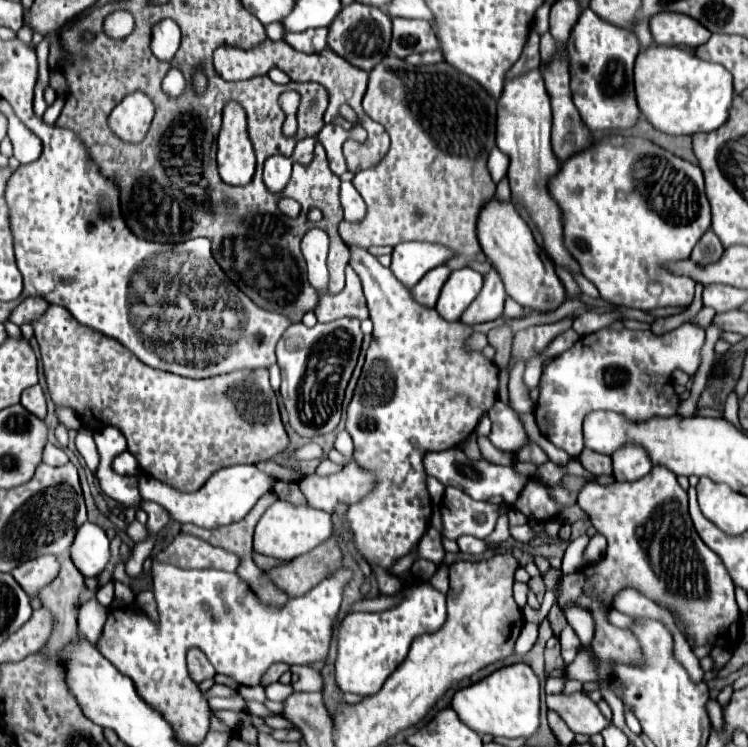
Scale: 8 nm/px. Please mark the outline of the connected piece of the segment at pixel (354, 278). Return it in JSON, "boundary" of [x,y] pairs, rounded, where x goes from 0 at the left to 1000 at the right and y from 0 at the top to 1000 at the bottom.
{"boundary":[[[464,356],[461,368],[459,391],[437,394],[434,388],[429,388],[429,399],[424,404],[424,412],[418,415],[426,431],[445,431],[461,423],[480,428],[491,426],[491,407],[479,368],[468,356]]]}

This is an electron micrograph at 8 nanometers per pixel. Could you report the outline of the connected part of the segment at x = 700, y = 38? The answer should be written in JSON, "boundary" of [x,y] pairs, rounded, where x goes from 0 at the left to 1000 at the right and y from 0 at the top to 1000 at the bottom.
{"boundary":[[[902,16],[876,19],[870,24],[870,46],[876,59],[921,62],[921,64],[943,59],[951,48],[951,43],[943,35],[937,35],[932,27]]]}

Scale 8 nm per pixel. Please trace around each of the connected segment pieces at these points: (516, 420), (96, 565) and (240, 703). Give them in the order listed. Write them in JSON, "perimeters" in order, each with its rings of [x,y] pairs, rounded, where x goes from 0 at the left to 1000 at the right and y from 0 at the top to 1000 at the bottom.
{"perimeters":[[[[667,535],[654,549],[654,560],[659,565],[654,589],[662,600],[672,605],[694,605],[699,597],[707,594],[707,584],[699,573],[694,552],[689,552],[686,546],[678,546],[675,538]]],[[[114,699],[98,720],[95,750],[114,774],[135,768],[146,752],[146,720],[140,710],[124,699]]],[[[320,924],[306,932],[306,934],[282,934],[279,945],[290,950],[311,950],[311,953],[325,953],[328,950],[328,934],[320,929]]]]}

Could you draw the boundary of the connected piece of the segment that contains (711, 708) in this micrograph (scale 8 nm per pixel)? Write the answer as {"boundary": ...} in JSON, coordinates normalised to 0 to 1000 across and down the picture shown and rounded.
{"boundary":[[[948,936],[945,940],[945,953],[951,965],[952,973],[959,977],[964,979],[967,976],[967,954],[965,946],[956,936]]]}

